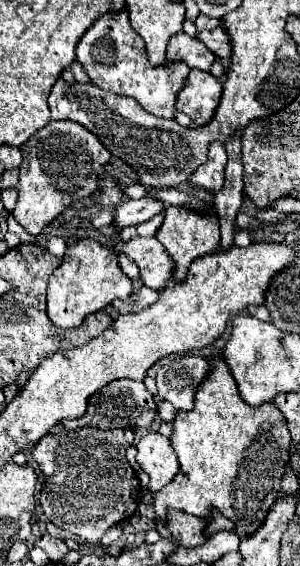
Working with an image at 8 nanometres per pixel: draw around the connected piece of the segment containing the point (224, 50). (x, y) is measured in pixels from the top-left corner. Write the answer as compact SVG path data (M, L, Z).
M219 26L219 28L215 28L215 30L211 30L211 32L201 32L201 34L197 34L199 36L199 40L203 40L203 44L215 54L215 56L219 56L221 60L225 60L225 62L229 62L229 54L231 54L231 40L229 40L229 34L227 34L227 30L223 28L223 26Z

